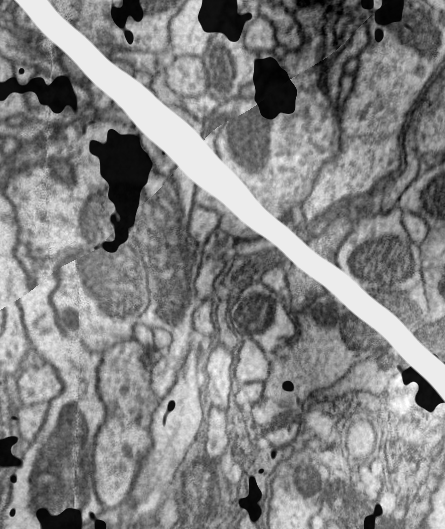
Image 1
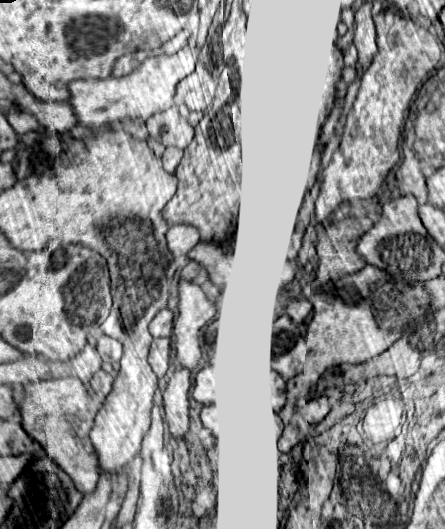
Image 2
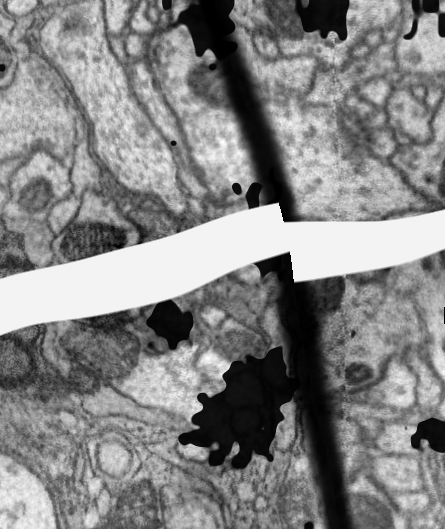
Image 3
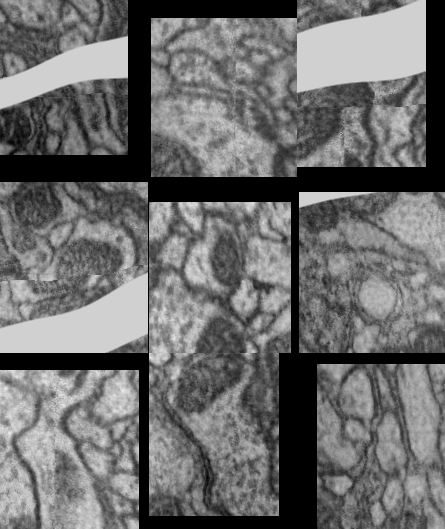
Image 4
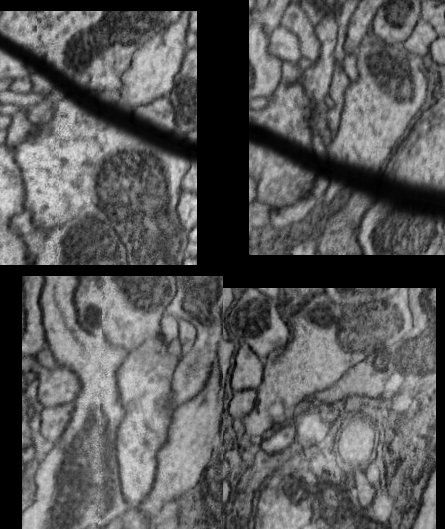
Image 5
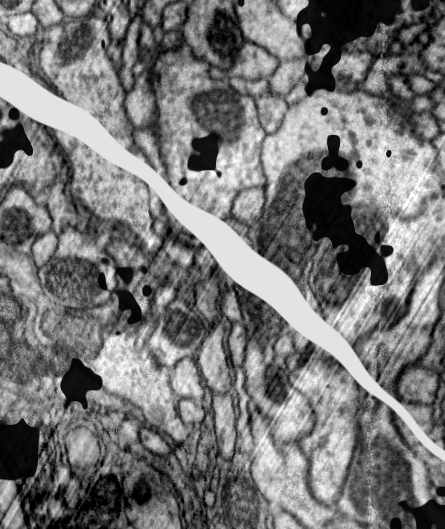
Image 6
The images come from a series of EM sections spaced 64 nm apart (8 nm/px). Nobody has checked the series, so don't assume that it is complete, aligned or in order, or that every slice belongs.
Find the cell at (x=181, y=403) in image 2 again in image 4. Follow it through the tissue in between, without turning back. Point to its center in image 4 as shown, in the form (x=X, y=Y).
(x=392, y=497)

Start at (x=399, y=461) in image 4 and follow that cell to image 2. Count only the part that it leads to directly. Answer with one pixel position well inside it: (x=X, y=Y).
(x=195, y=311)

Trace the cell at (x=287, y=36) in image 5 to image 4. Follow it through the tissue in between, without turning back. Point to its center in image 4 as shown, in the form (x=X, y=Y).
(x=188, y=206)

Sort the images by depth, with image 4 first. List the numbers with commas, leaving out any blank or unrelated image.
4, 1, 5, 6, 3, 2

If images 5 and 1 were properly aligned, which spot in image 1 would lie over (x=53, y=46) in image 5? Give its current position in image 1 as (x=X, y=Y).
(x=84, y=16)

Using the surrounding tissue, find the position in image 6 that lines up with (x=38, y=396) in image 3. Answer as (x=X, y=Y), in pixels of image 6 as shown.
(x=18, y=380)

